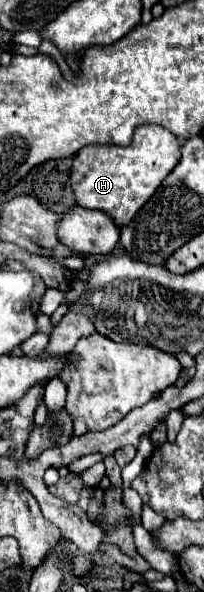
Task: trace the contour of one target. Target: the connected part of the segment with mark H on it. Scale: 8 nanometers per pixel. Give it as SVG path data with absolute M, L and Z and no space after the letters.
M141 125L127 147L83 147L71 165L71 189L77 205L107 213L117 227L129 225L141 205L155 193L173 165L177 165L181 157L179 149L179 139L159 125Z

